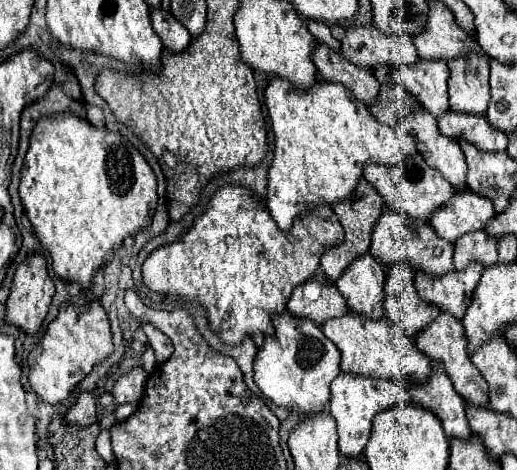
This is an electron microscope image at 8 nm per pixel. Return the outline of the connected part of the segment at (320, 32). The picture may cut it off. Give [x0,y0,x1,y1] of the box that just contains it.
[306,18,340,50]

